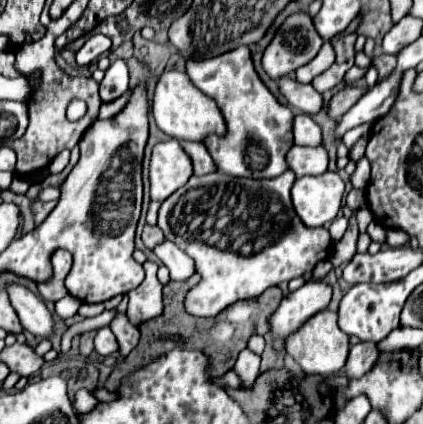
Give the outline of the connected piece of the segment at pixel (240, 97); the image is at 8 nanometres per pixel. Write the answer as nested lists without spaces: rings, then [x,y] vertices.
[[[246,46],[210,60],[186,58],[186,74],[200,92],[214,98],[226,120],[226,136],[206,136],[204,140],[218,172],[242,178],[276,178],[288,170],[286,152],[294,144],[294,112],[288,106],[282,106],[262,84]]]

